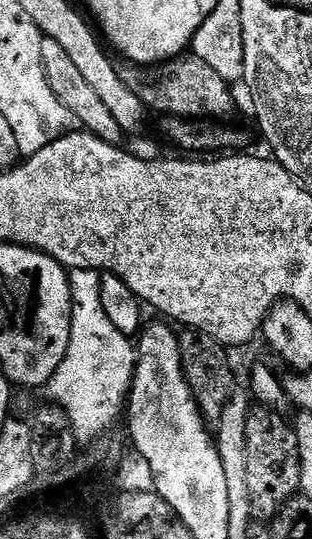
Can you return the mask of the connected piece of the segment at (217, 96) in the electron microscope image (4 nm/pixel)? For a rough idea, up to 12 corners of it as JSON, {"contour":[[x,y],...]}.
{"contour":[[179,55],[147,68],[130,88],[145,108],[226,119],[228,84]]}

